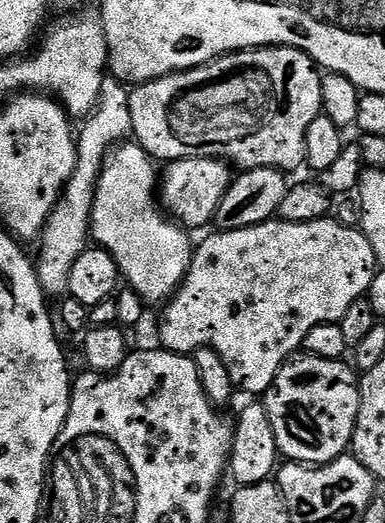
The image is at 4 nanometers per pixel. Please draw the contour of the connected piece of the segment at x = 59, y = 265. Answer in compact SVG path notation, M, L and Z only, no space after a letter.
M112 76L104 77L99 104L91 116L84 121L85 126L82 130L79 130L76 139L77 162L74 164L73 174L70 175L63 195L55 204L50 218L46 220L40 232L40 254L35 260L39 285L44 295L49 298L54 298L54 296L61 298L66 295L69 270L73 262L89 246L92 202L100 171L112 148L134 135L132 115L129 111L130 101L130 91L122 81Z

